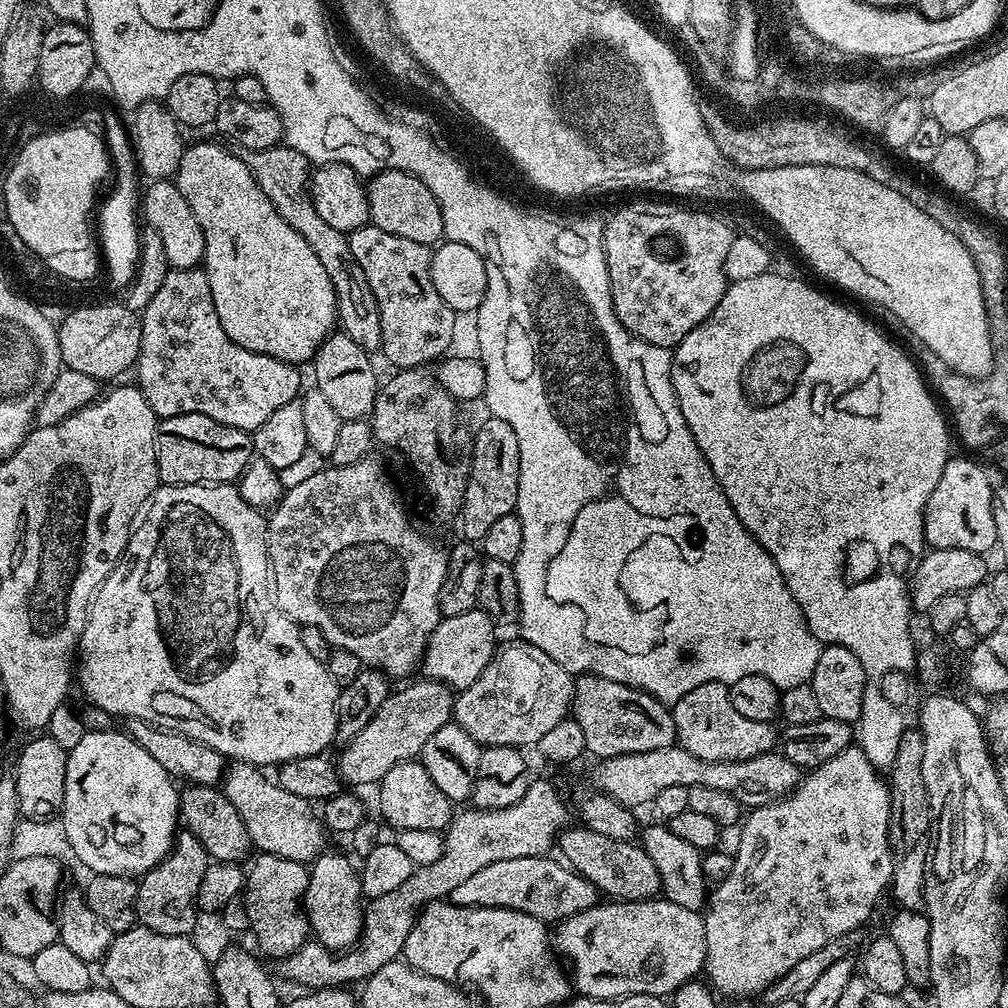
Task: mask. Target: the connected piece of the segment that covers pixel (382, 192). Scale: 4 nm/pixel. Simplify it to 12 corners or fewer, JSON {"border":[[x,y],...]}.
{"border":[[388,169],[366,186],[369,221],[426,246],[441,207],[416,175]]}

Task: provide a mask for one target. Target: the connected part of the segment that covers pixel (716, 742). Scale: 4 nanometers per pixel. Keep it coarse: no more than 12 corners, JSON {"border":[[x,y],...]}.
{"border":[[706,682],[670,711],[681,748],[710,762],[773,751],[778,732],[742,718]]}

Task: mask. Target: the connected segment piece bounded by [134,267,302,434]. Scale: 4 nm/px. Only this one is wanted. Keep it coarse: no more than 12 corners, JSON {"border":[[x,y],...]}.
{"border":[[203,267],[139,313],[135,383],[158,418],[251,434],[301,369],[218,322]]}

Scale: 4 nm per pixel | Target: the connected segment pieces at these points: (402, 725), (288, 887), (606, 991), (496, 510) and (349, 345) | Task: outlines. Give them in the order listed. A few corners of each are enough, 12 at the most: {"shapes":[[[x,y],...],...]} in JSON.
{"shapes":[[[447,684],[389,691],[347,741],[345,785],[379,785],[454,716]],[[257,855],[242,899],[250,936],[276,962],[310,939],[309,869]],[[663,898],[555,925],[581,996],[668,998],[705,971],[704,917]],[[485,415],[459,535],[483,541],[518,502],[518,434]],[[342,330],[316,351],[314,386],[341,420],[371,417],[373,357]]]}

